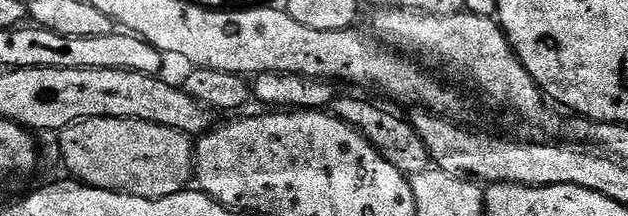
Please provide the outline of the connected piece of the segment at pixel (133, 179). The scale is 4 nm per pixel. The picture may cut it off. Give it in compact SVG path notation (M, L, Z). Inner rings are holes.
M94 117L77 121L62 130L58 141L56 134L44 132L41 137L41 153L55 161L59 149L72 178L105 191L133 195L141 199L161 199L165 195L177 195L192 184L195 172L193 141L188 134L154 125L148 121L130 121L112 117Z

